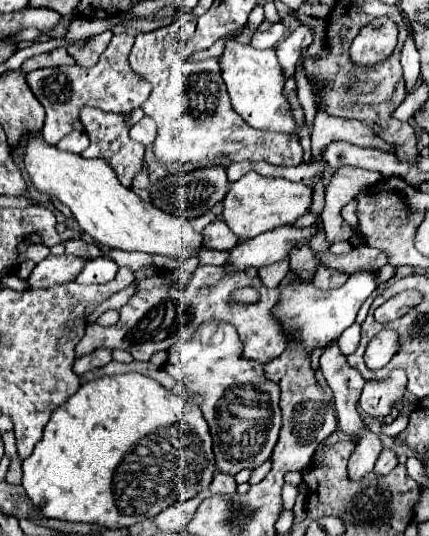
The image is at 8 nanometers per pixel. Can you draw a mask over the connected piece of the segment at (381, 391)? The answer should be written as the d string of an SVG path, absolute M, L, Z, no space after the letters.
M403 369L391 371L391 375L383 381L367 381L361 391L359 407L373 417L387 417L389 409L403 397L405 383L407 375Z

